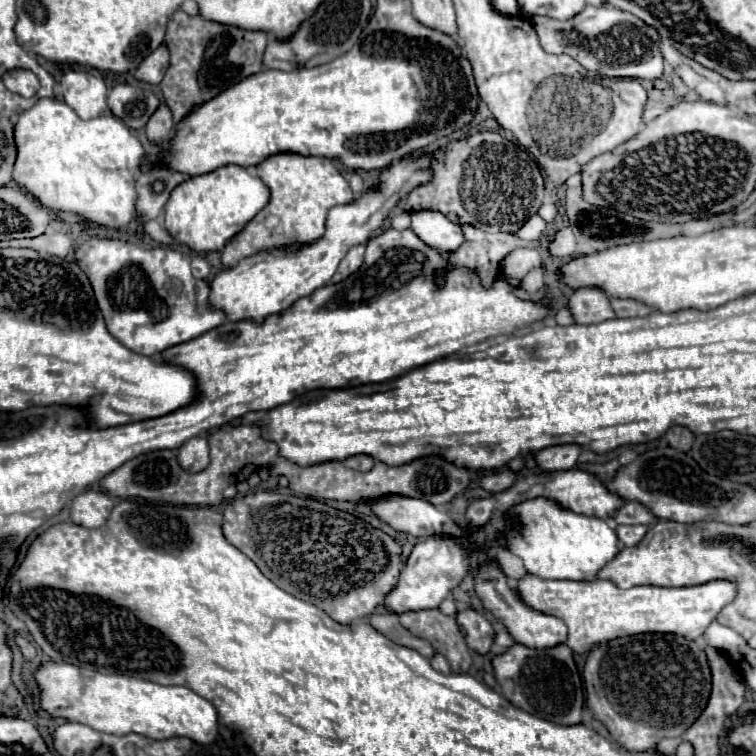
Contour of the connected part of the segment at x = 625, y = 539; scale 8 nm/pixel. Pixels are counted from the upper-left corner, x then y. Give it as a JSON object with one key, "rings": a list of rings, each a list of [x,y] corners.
{"rings":[[[643,524],[641,526],[615,526],[615,532],[623,546],[637,546],[643,540],[647,530],[649,526],[643,526]]]}

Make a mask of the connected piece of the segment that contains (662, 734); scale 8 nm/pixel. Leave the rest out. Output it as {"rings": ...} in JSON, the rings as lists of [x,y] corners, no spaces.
{"rings":[[[635,634],[615,638],[607,644],[595,646],[585,662],[583,670],[587,702],[595,718],[601,720],[613,740],[629,752],[647,752],[661,738],[681,736],[705,710],[711,692],[711,668],[705,650],[677,634]]]}

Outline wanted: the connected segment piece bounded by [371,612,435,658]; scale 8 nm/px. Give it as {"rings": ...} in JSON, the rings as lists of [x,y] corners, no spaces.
{"rings":[[[385,612],[385,614],[373,614],[371,616],[371,626],[375,630],[379,630],[383,636],[389,636],[389,640],[393,640],[395,644],[413,648],[413,650],[421,652],[425,658],[433,658],[435,656],[433,646],[427,640],[423,640],[419,636],[413,636],[407,628],[403,628],[397,614],[389,614],[389,612]]]}

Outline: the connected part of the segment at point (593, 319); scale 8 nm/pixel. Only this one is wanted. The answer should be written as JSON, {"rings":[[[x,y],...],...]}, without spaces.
{"rings":[[[599,288],[575,290],[569,304],[577,324],[597,324],[615,316],[609,296]]]}

